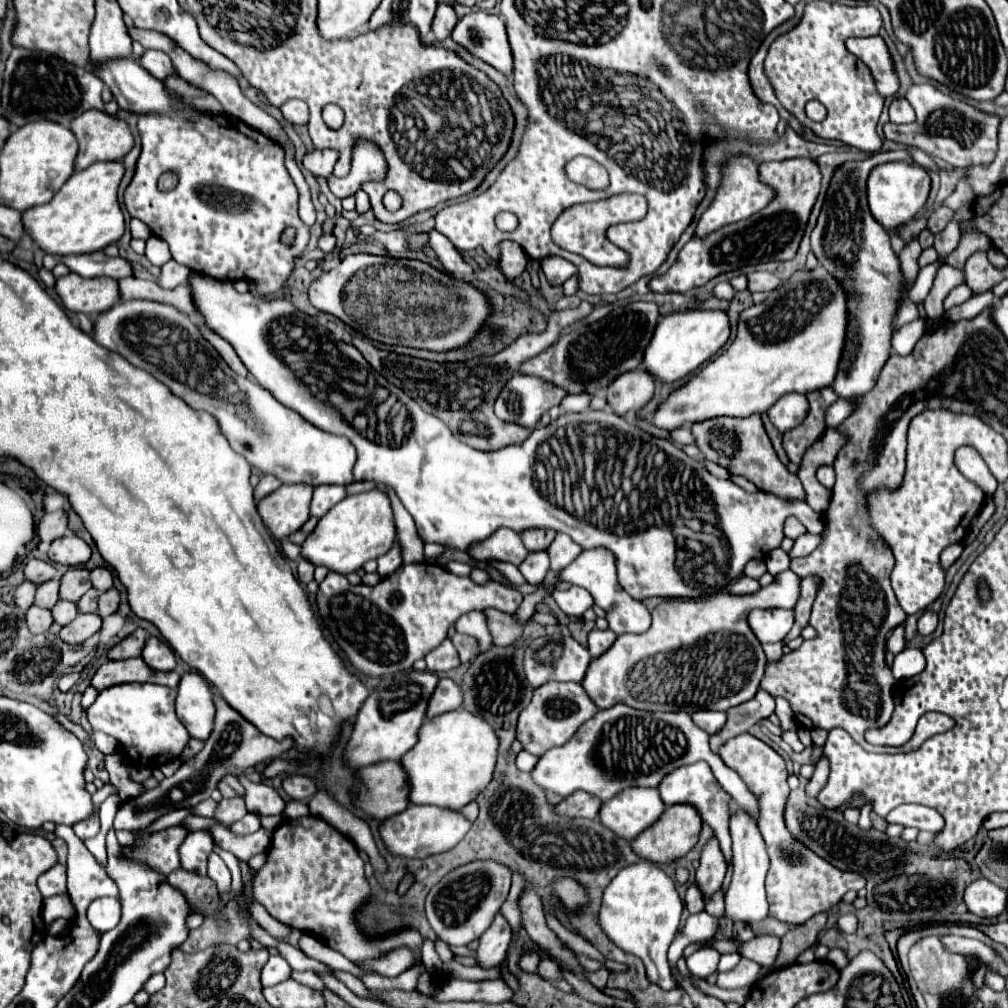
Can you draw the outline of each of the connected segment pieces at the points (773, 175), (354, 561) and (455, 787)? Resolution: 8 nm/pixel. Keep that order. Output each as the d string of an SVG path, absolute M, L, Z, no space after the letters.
M786 159L778 163L762 163L758 167L758 175L760 181L776 193L766 209L754 213L748 219L724 225L722 229L706 237L692 237L680 251L678 261L670 267L670 271L650 281L652 291L686 293L690 289L706 285L710 279L726 271L736 271L760 261L786 261L794 257L802 241L810 211L820 193L820 169L812 159Z
M372 489L366 493L348 495L338 505L334 505L304 541L302 555L314 565L322 565L336 573L348 575L352 571L358 571L366 561L378 559L380 555L390 551L394 541L396 529L390 499L380 489Z
M456 709L426 721L420 729L418 743L402 759L402 767L410 775L410 801L418 805L438 805L446 809L462 809L478 797L492 781L498 757L498 737L494 729L478 715Z

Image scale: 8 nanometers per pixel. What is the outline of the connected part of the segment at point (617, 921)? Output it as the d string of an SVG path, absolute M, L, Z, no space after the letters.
M642 861L622 869L622 873L618 873L618 877L614 877L614 881L604 889L600 925L620 949L642 959L650 983L656 983L658 987L670 991L676 989L676 981L670 975L667 951L670 941L678 933L680 915L682 901L678 897L674 881L658 865Z

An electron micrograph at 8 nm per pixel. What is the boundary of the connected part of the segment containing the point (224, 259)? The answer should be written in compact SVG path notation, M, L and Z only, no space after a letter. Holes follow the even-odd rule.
M196 111L190 115L190 119L182 117L180 113L140 113L138 115L138 129L140 129L140 137L142 137L142 153L140 153L140 159L136 163L136 175L132 179L132 183L128 185L126 193L124 193L124 201L126 201L126 209L130 213L130 217L136 217L140 221L144 221L152 235L164 239L170 247L170 253L172 253L172 259L190 267L194 273L202 273L202 275L210 275L210 277L218 277L218 279L224 279L224 281L238 281L238 279L244 279L244 281L256 281L256 293L258 295L270 295L270 293L276 293L280 291L288 275L292 273L294 269L294 259L304 251L306 243L308 243L308 227L300 221L298 217L298 189L292 181L292 177L288 175L286 167L284 167L284 149L274 143L270 137L262 135L260 131L256 129L250 129L246 123L238 121L236 117L230 117L226 113L220 113L220 115L214 115L214 113L204 113L204 111ZM168 171L176 171L178 175L178 185L174 191L160 191L156 189L156 181L162 173L168 173ZM286 227L294 227L296 229L296 237L294 237L294 243L292 245L284 245L282 243L282 233Z

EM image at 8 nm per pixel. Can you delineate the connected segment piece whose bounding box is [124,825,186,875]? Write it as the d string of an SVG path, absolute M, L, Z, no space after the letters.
M176 825L158 833L136 833L136 847L124 849L126 855L138 857L138 861L146 861L146 865L154 865L160 873L172 873L180 867L178 849L186 837L186 829Z

